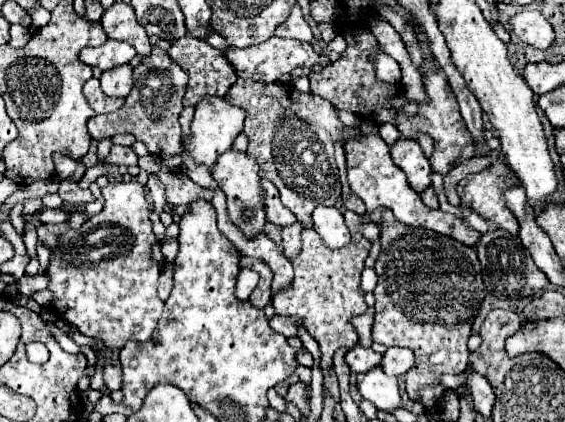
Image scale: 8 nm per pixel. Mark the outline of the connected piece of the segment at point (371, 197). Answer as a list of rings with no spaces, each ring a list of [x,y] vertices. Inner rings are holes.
[[[359,135],[345,141],[345,155],[347,155],[347,179],[351,185],[351,191],[363,199],[367,211],[375,211],[377,207],[387,207],[393,211],[396,219],[405,225],[433,229],[441,235],[447,235],[455,241],[461,241],[469,247],[475,247],[479,243],[481,233],[471,229],[465,219],[443,213],[441,209],[429,209],[417,191],[413,191],[407,183],[405,173],[393,163],[389,145],[383,143],[377,135]]]

